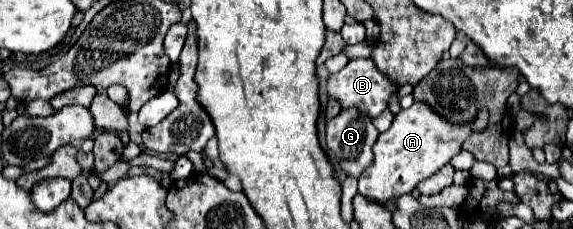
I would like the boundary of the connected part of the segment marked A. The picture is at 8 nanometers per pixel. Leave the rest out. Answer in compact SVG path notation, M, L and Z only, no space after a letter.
M415 102L411 108L395 114L391 128L379 134L373 146L375 160L371 168L367 168L359 178L359 194L367 196L369 200L387 204L391 198L411 192L421 180L433 176L445 164L449 164L449 160L461 152L461 144L471 134L481 134L487 128L487 124L489 124L487 108L481 108L471 122L453 124L451 120L435 112L429 104Z

